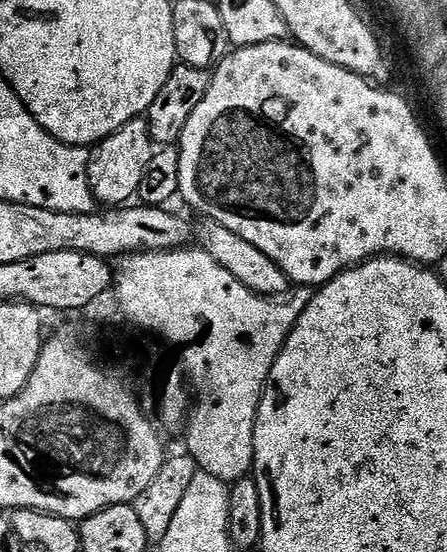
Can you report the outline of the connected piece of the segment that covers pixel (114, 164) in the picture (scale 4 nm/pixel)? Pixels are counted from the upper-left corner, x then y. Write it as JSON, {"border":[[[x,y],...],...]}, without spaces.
{"border":[[[143,117],[129,121],[121,129],[117,129],[117,133],[100,141],[87,160],[89,189],[96,204],[107,209],[118,209],[130,204],[139,194],[141,177],[145,174],[149,161],[153,161],[156,150],[157,145],[151,140],[149,125]]]}

